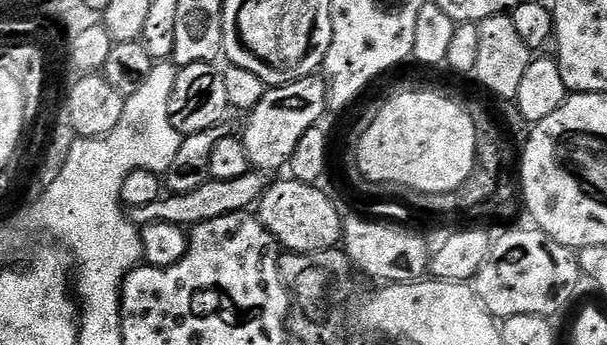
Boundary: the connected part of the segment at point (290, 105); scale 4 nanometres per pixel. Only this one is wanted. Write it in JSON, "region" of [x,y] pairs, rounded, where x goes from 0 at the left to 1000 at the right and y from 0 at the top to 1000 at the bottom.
{"region":[[[530,223],[493,226],[488,238],[478,238],[468,249],[448,249],[430,278],[430,290],[405,333],[407,357],[400,365],[397,397],[404,417],[404,441],[410,452],[415,484],[427,499],[448,499],[474,478],[496,409],[496,394],[509,383],[509,371],[527,362],[534,348],[532,328],[540,328],[539,243]]]}

